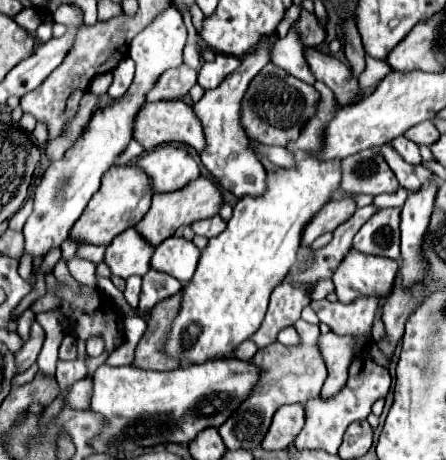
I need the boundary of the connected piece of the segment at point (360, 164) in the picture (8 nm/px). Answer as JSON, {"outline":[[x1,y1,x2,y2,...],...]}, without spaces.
{"outline":[[377,148,347,156,347,160,343,160,343,192,377,196,383,192,397,192,397,188,399,182]]}

